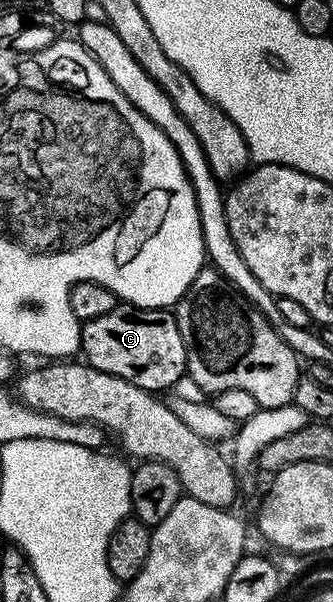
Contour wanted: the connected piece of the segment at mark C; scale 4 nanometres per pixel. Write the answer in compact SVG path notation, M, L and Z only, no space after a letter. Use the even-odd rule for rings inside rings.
M117 303L106 315L81 324L78 349L81 354L84 352L83 360L98 371L149 391L161 391L178 384L188 368L184 333L178 331L175 312L168 309L143 309Z

